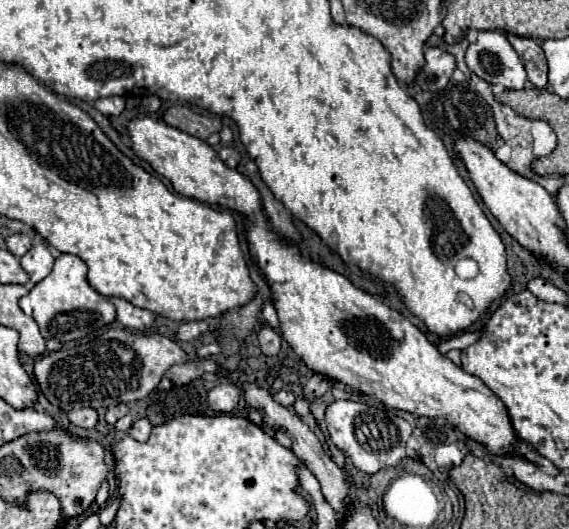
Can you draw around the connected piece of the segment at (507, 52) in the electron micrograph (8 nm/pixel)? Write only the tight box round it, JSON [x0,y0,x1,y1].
[465,32,527,90]

